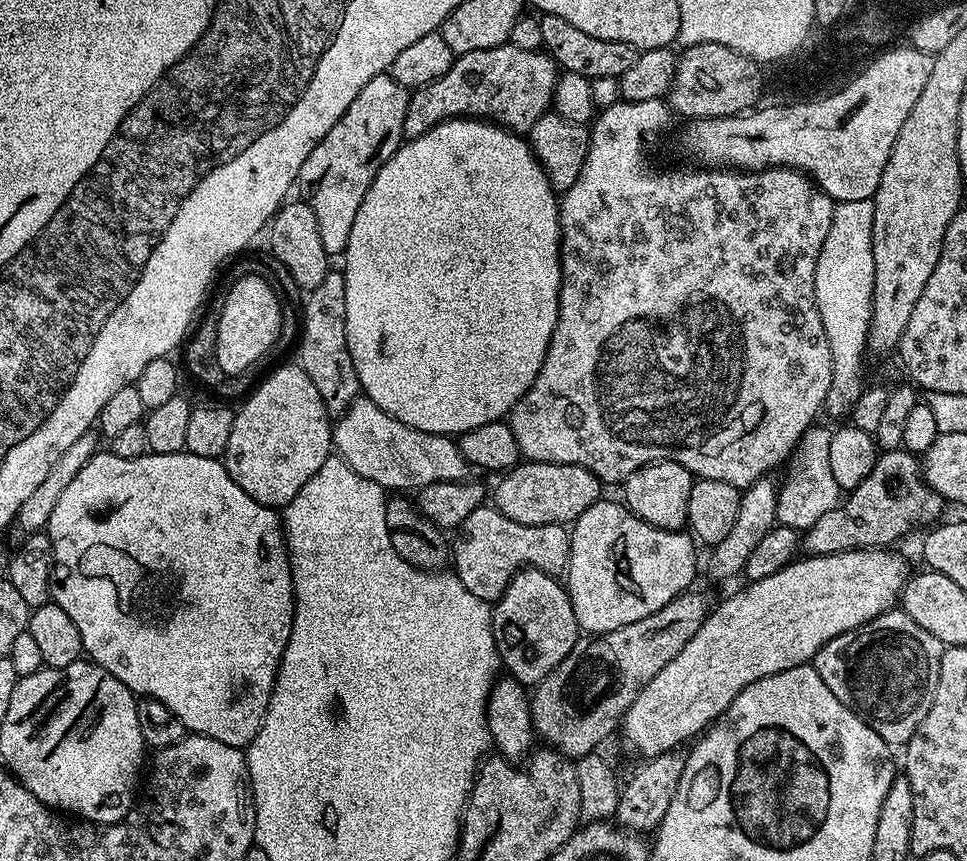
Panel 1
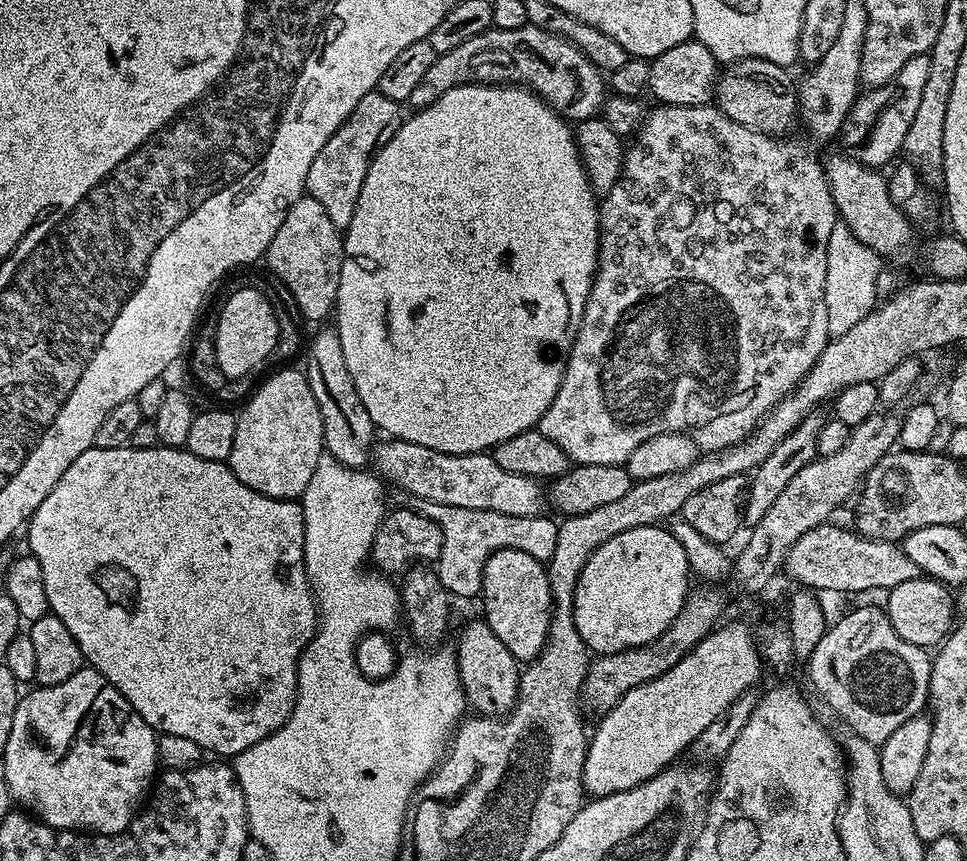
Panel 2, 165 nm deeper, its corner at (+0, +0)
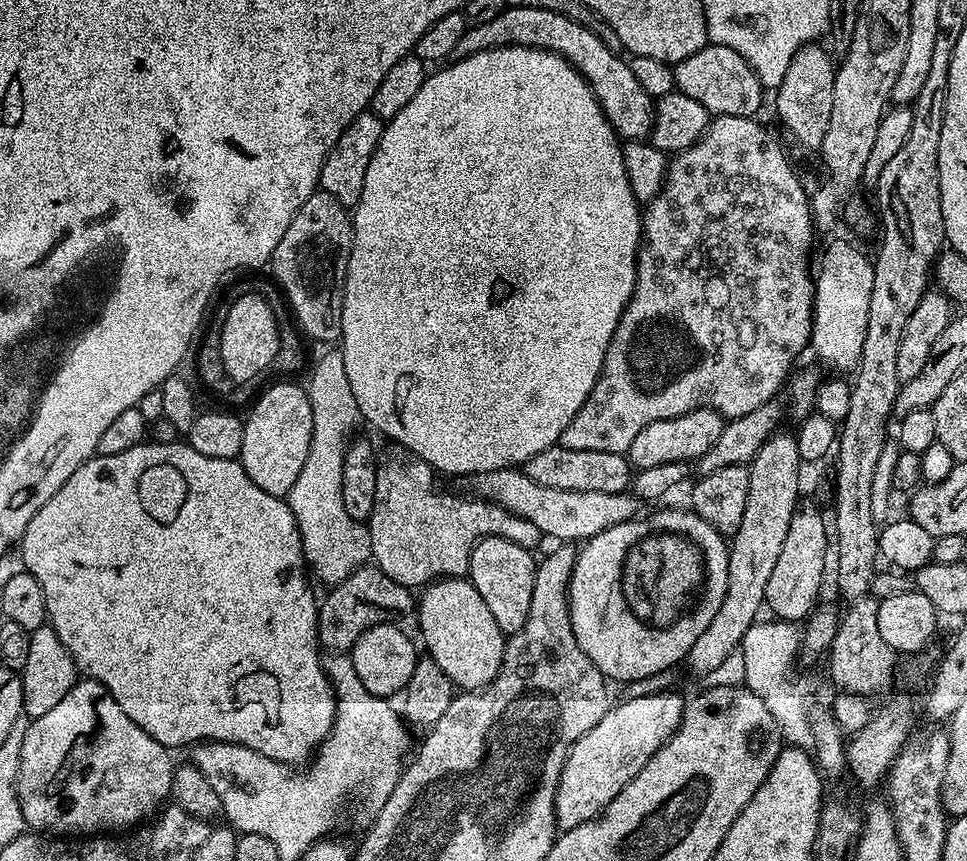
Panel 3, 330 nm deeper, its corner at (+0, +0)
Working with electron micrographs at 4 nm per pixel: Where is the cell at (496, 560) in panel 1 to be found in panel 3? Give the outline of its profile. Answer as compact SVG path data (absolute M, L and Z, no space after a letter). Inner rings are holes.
M389 443L387 447L384 453L379 453L376 462L378 486L374 486L374 510L366 521L372 543L372 560L375 567L382 570L382 574L392 576L393 564L400 571L398 576L401 581L412 586L424 586L433 578L467 577L474 546L487 536L506 538L529 550L536 550L539 546L542 534L538 526L534 526L534 522L526 522L526 518L492 504L489 500L467 500L464 496L447 496L446 493L439 492L436 489L437 473L425 460L418 458L418 454L406 450L400 444Z

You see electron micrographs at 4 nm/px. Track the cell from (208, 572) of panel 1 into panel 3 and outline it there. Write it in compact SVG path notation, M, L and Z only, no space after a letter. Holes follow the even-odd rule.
M145 442L130 450L125 450L123 454L95 455L82 466L78 466L78 470L74 470L74 474L70 474L70 478L66 478L66 482L62 482L62 490L58 490L58 494L54 494L54 498L50 498L50 502L46 502L46 506L42 506L42 510L38 510L38 514L34 514L34 518L30 518L24 531L24 539L19 541L18 551L24 556L25 569L38 580L39 586L42 586L42 592L45 595L47 623L51 624L52 629L58 634L62 646L66 646L66 650L70 650L77 669L87 679L97 680L102 686L106 686L106 690L114 698L114 702L118 702L118 706L122 706L122 711L129 716L130 722L142 726L142 730L146 730L146 734L150 734L150 738L154 738L165 748L175 750L175 748L182 747L183 744L195 746L201 742L237 744L247 751L257 752L266 758L276 760L279 764L300 766L311 761L320 743L331 734L336 717L336 695L332 689L332 684L328 681L328 675L324 673L322 655L320 656L322 645L316 629L318 626L318 596L312 593L312 588L308 585L310 576L306 571L302 538L298 534L294 514L290 510L287 499L274 494L266 494L266 490L262 490L262 486L254 486L254 482L250 482L250 478L241 466L239 459L206 458L206 454L198 454L198 450L194 450L186 442L174 444Z

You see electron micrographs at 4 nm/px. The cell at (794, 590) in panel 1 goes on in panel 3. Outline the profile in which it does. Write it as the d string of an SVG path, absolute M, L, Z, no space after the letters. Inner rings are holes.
M652 692L649 696L632 696L617 708L616 705L609 707L602 722L582 734L566 758L556 791L557 825L564 830L573 828L599 816L606 806L610 806L610 802L614 802L614 798L618 798L618 794L622 794L624 787L636 777L638 770L642 770L642 766L646 766L646 762L650 762L650 758L654 758L654 754L658 754L662 745L676 733L680 719L684 717L685 703L685 697L675 696L672 692Z

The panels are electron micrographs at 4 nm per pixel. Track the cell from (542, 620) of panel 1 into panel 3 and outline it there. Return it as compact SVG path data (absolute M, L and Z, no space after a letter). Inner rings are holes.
M487 536L474 546L467 579L471 580L474 590L482 594L482 602L490 614L494 614L494 622L506 634L522 630L526 626L526 614L530 614L530 598L534 594L534 574L538 563L537 557L529 549L518 546L506 538Z

